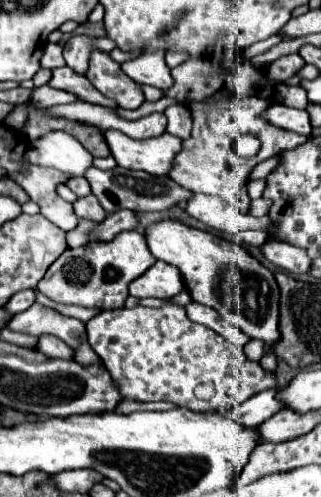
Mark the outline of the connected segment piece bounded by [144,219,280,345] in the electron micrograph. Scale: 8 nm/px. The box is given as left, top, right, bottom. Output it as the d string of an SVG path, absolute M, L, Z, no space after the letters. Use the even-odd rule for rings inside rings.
M164 219L146 229L146 245L156 259L174 265L182 273L182 281L196 303L216 309L226 321L240 327L252 339L272 345L278 335L278 285L274 275L254 259L244 247L234 241L220 239L214 233L200 231L180 223L178 219Z

